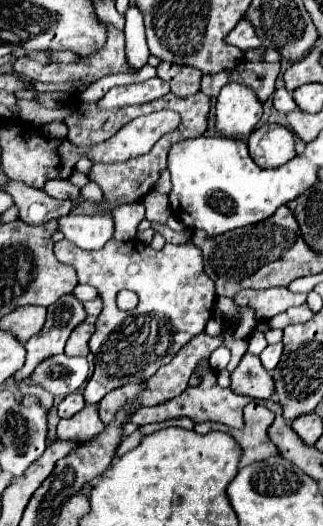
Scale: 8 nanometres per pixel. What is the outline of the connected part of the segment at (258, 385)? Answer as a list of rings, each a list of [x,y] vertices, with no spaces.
[[[245,354],[239,362],[239,366],[231,372],[231,386],[235,394],[251,396],[257,400],[271,398],[275,386],[271,374],[263,368],[259,356]]]

